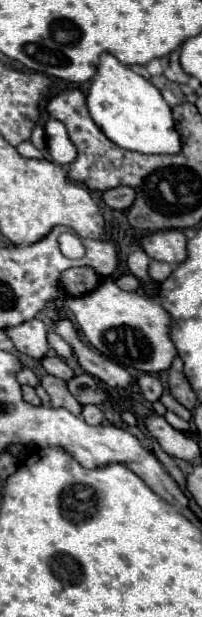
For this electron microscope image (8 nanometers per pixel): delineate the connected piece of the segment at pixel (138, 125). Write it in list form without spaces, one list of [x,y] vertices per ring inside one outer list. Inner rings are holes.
[[[101,54],[97,74],[87,92],[87,108],[101,132],[119,148],[141,154],[177,154],[181,140],[175,130],[173,114],[161,92],[113,54]]]

